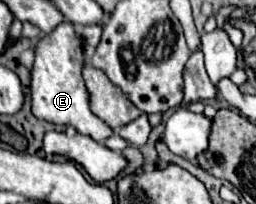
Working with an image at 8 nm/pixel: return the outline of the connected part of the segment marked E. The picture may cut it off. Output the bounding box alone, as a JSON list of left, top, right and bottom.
[31,22,113,142]

